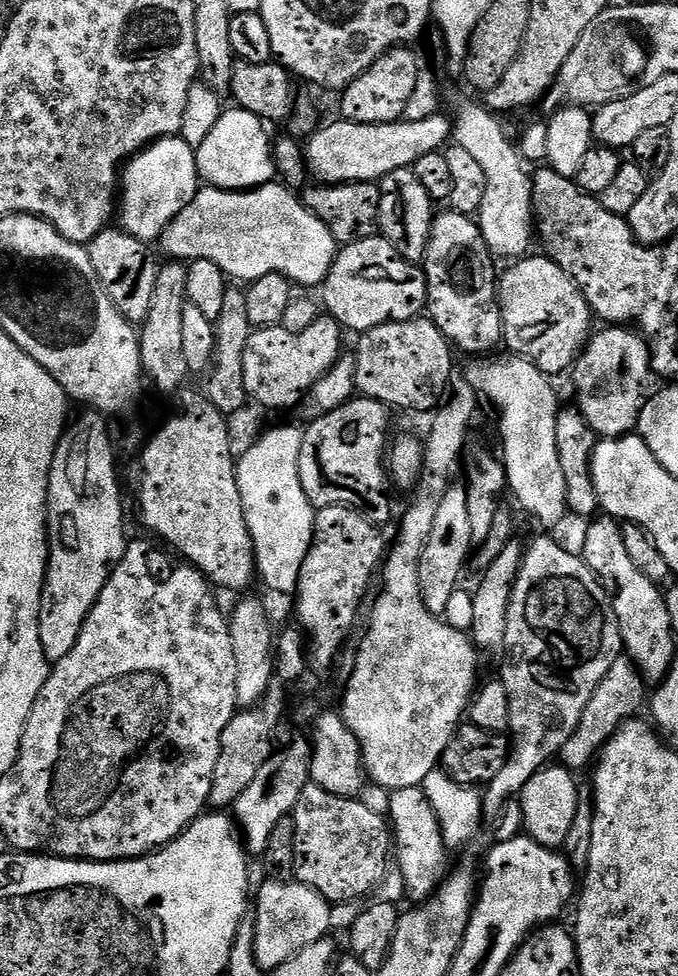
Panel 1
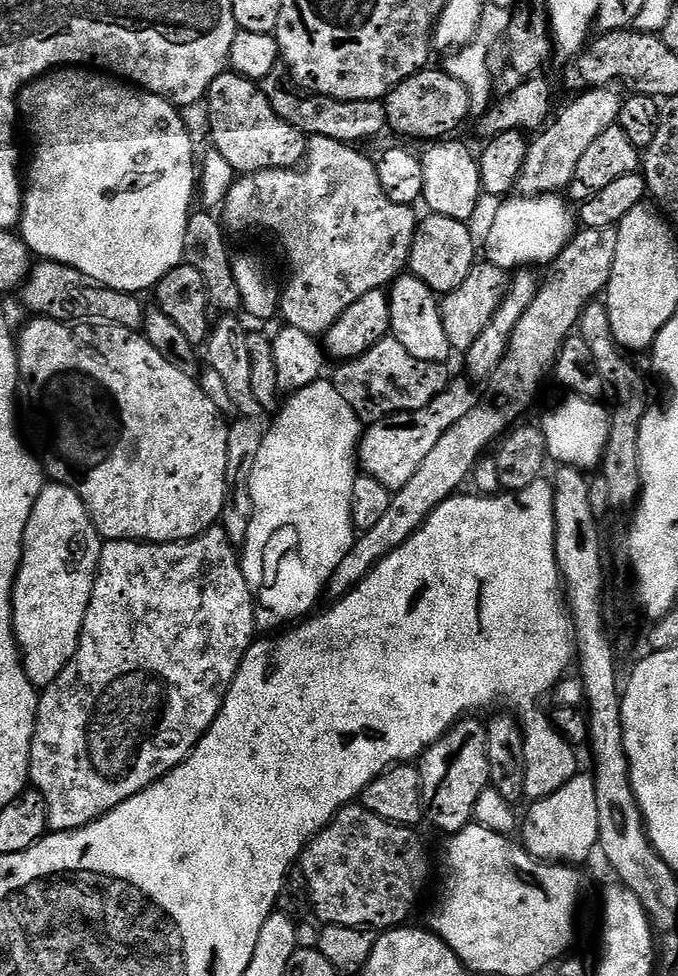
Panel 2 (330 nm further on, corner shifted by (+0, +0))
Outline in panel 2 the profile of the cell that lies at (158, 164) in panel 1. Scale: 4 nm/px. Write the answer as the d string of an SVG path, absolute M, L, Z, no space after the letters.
M68 66L63 70L53 71L51 74L42 76L38 80L32 81L18 97L18 112L21 117L28 119L28 128L32 131L32 136L36 139L36 149L32 152L32 161L27 161L26 164L26 187L24 189L24 215L18 225L19 235L23 236L28 251L32 253L33 257L40 260L53 260L59 264L70 266L74 270L78 270L82 274L89 276L96 284L101 284L107 288L114 290L122 290L123 292L135 292L137 294L144 294L144 291L155 289L156 283L166 274L170 274L170 270L174 270L184 260L184 239L186 238L186 222L188 221L190 213L193 211L194 197L198 192L198 156L195 156L194 146L190 142L190 134L186 130L186 126L182 122L180 112L177 105L173 104L171 100L163 100L160 96L155 96L153 92L145 92L127 82L121 82L119 79L113 78L108 74L97 74L92 70L77 70L75 67Z

